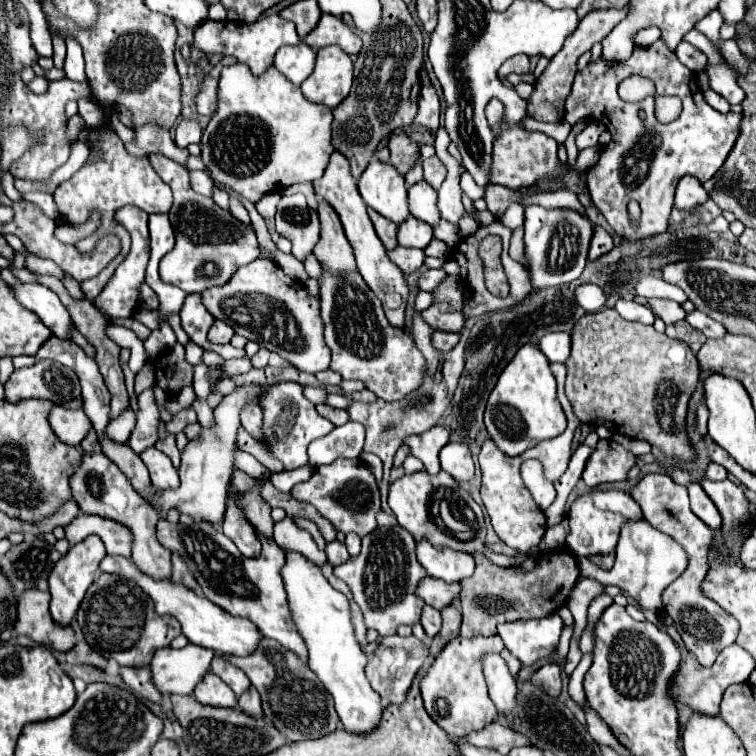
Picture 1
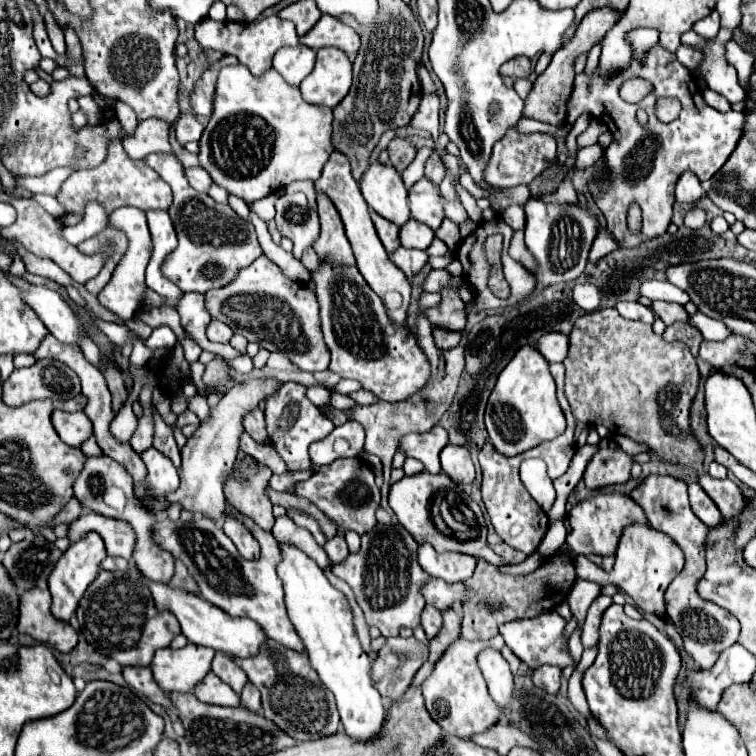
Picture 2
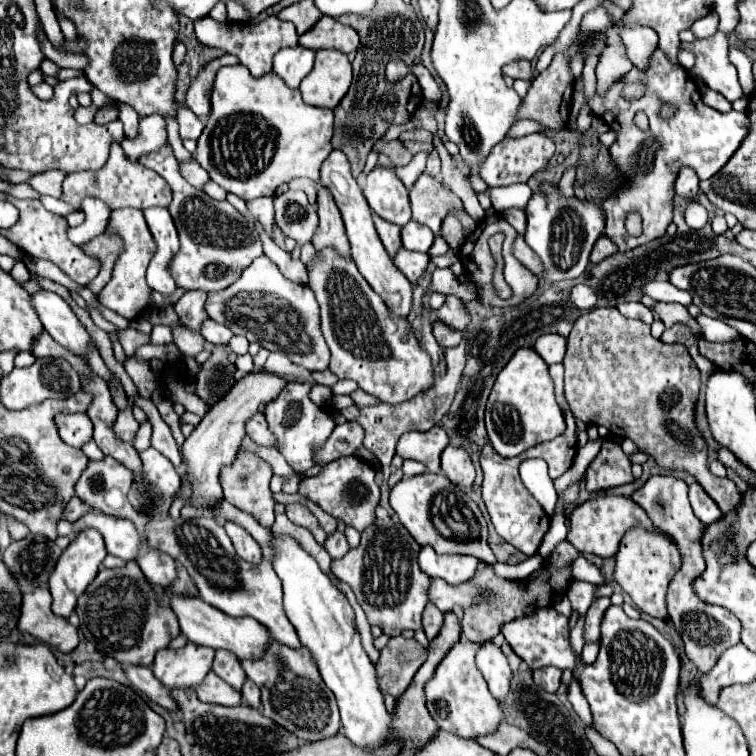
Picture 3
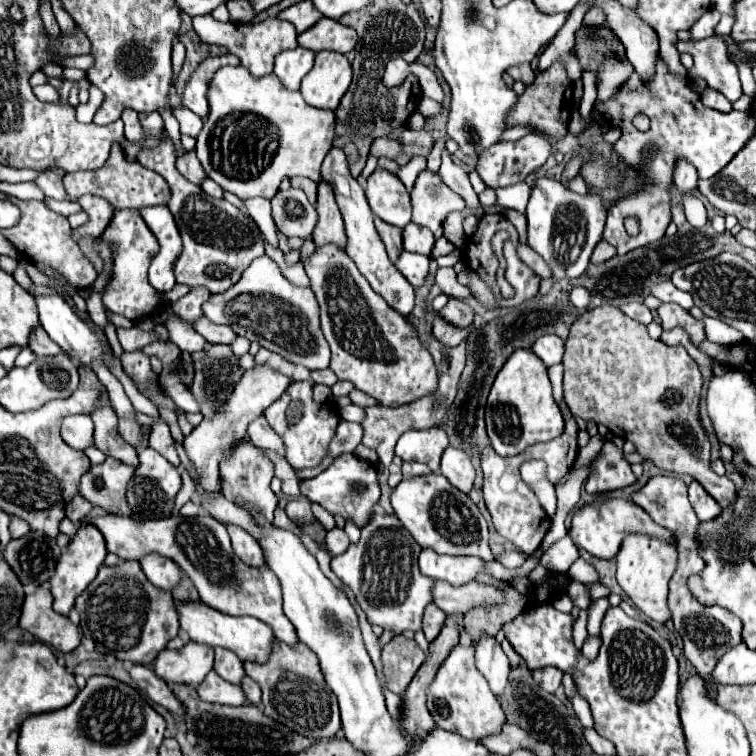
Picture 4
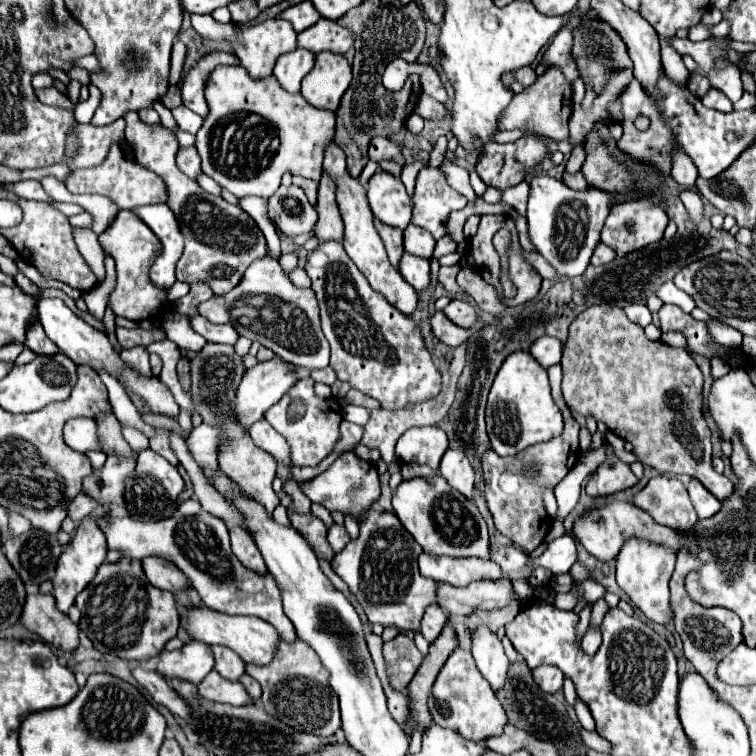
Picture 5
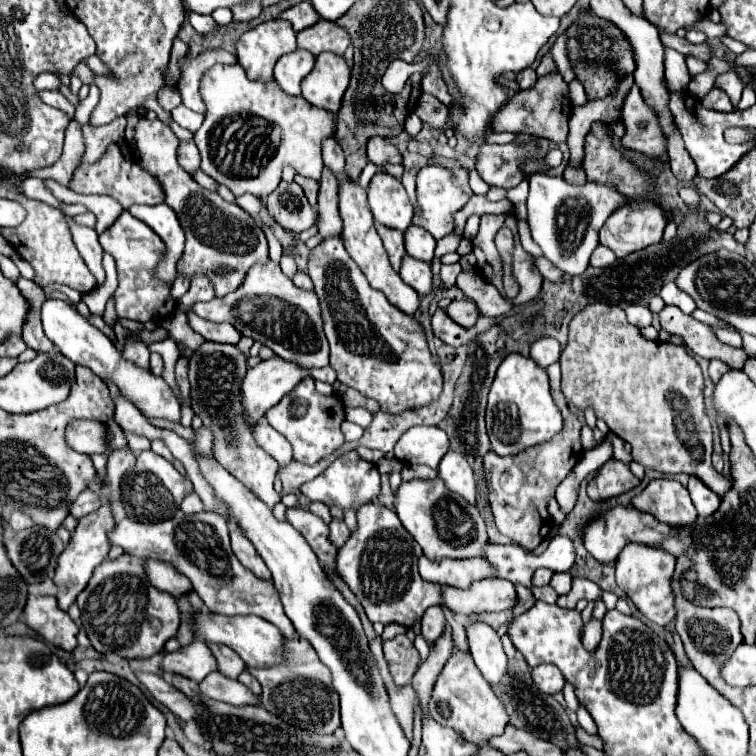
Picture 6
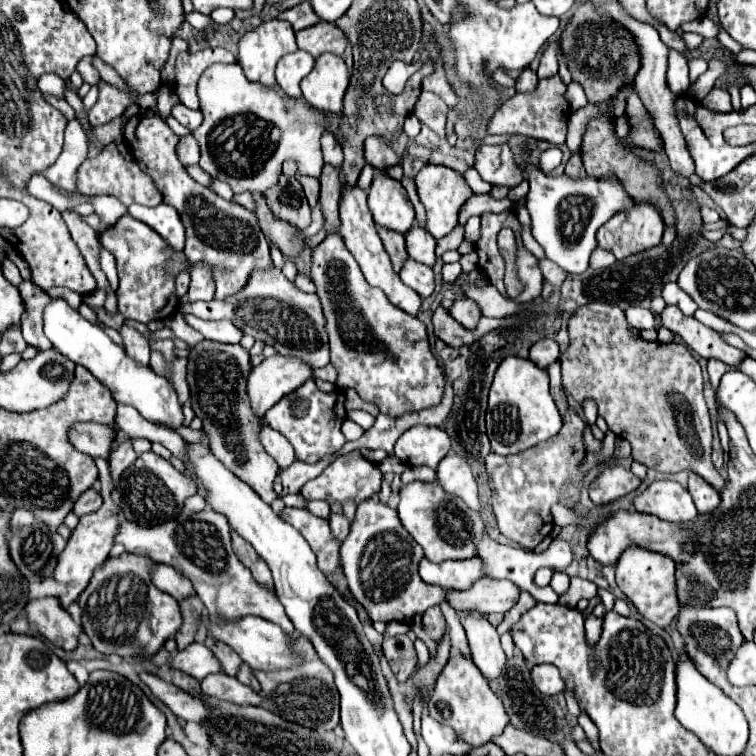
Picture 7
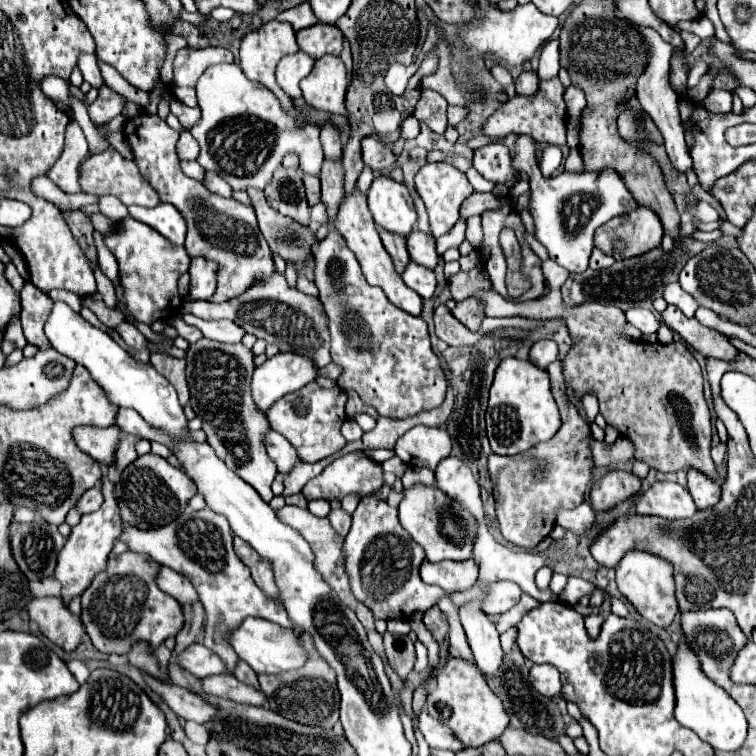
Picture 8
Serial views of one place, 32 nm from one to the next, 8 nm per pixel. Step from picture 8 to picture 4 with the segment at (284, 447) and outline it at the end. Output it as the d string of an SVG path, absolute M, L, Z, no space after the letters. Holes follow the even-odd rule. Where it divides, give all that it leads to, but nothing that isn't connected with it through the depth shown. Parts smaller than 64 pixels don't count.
M264 416L256 418L248 426L248 438L254 442L254 446L258 446L262 450L272 450L278 456L284 456L284 442L280 440L280 436L276 436L276 432L270 428L270 424L266 422Z

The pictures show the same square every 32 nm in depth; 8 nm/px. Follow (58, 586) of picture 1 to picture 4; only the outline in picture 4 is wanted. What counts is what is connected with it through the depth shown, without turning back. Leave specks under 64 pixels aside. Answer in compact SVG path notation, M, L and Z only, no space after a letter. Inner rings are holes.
M82 524L78 528L78 532L74 534L74 538L70 540L70 544L62 550L62 556L56 564L56 572L54 576L50 578L50 584L52 584L52 596L54 596L54 610L60 612L60 614L68 614L70 608L74 606L74 600L76 596L94 580L98 568L102 566L104 558L106 558L106 542L104 542L104 536L102 532L92 526L92 524Z

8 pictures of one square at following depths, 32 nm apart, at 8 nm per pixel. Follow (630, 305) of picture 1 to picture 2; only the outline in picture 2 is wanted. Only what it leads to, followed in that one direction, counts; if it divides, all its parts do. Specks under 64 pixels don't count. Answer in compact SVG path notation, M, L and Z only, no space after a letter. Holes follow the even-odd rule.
M618 302L616 310L620 312L620 316L630 318L630 320L642 320L646 324L654 322L654 312L646 306L642 306L640 302Z

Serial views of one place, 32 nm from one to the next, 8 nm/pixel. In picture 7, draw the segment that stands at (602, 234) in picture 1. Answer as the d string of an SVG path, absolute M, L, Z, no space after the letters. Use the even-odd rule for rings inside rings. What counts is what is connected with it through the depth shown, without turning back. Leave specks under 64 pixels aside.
M596 248L591 254L589 266L593 270L605 270L611 267L614 262L616 262L616 258L614 258L612 252L602 250L602 248Z

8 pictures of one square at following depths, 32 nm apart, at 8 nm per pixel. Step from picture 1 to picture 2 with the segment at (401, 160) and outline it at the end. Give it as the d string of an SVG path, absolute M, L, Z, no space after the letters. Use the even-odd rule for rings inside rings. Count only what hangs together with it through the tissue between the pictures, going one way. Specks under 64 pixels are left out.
M394 138L388 146L386 146L386 152L390 156L390 164L396 168L396 170L404 170L416 156L416 150L410 146L408 140L404 138Z

